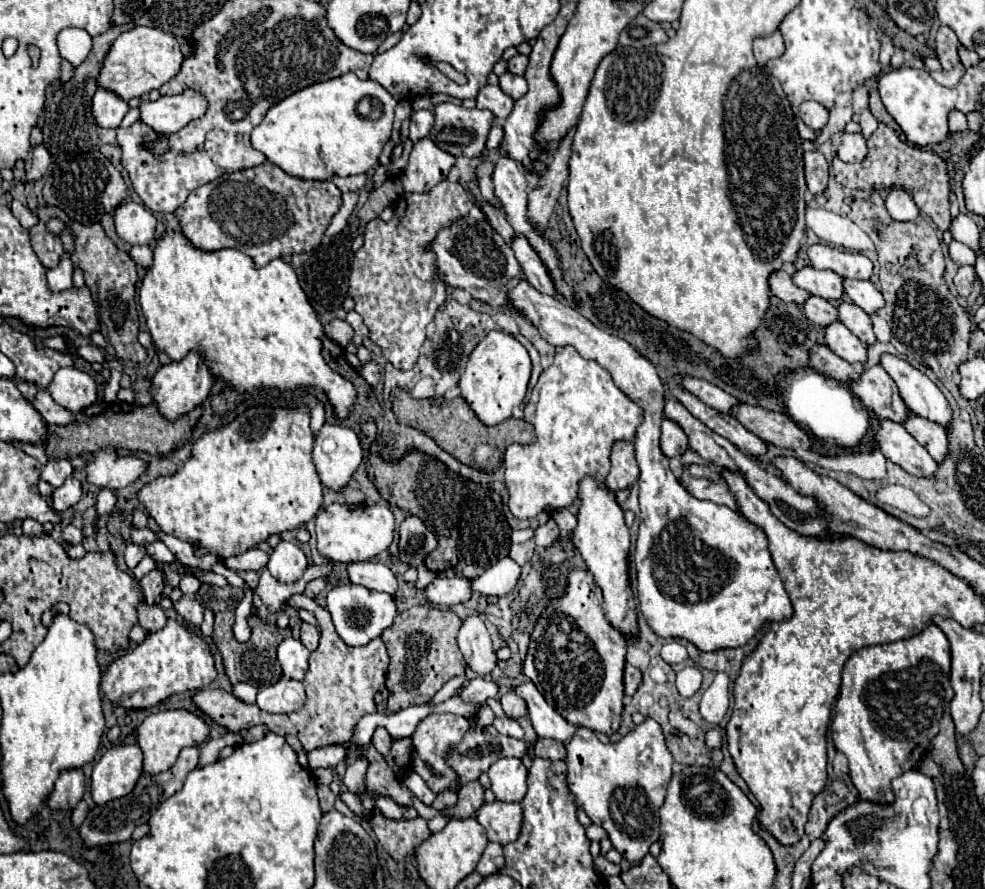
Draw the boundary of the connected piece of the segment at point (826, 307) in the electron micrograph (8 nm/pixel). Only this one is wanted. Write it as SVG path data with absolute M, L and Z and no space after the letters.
M810 296L802 304L802 312L810 322L818 326L828 326L836 320L836 306L830 300L824 300L820 296Z

